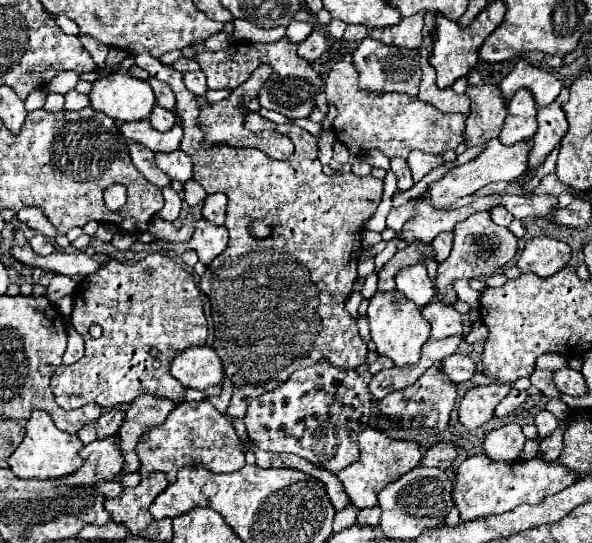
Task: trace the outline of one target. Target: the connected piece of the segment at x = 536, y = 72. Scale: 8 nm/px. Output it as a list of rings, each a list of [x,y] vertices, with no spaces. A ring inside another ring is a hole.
[[[521,59],[515,63],[515,67],[509,71],[509,75],[505,75],[501,79],[499,89],[505,99],[511,99],[515,95],[515,91],[521,87],[527,87],[533,93],[537,107],[545,107],[557,99],[559,91],[563,89],[563,83],[559,79],[555,79],[553,73],[539,69]]]

